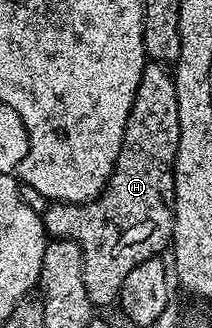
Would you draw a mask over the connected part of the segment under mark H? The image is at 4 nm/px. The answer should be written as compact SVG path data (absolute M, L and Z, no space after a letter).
M156 62L146 63L143 70L143 78L139 82L139 90L135 94L135 102L131 106L131 114L127 118L127 130L123 138L123 146L119 150L119 158L113 167L111 178L107 182L107 186L99 195L93 199L83 202L82 204L58 204L50 203L49 207L44 209L43 219L45 221L45 230L50 237L64 238L73 240L79 246L79 250L83 254L83 284L87 286L87 296L91 298L91 302L98 309L105 308L108 304L116 305L121 295L121 287L123 281L127 279L127 274L131 274L131 270L135 270L135 266L139 266L139 262L147 262L153 256L161 256L162 253L170 247L173 239L173 199L175 198L175 178L173 177L173 163L177 157L177 147L179 146L179 134L181 127L179 126L179 106L177 105L177 82L174 73L170 71L166 65Z

